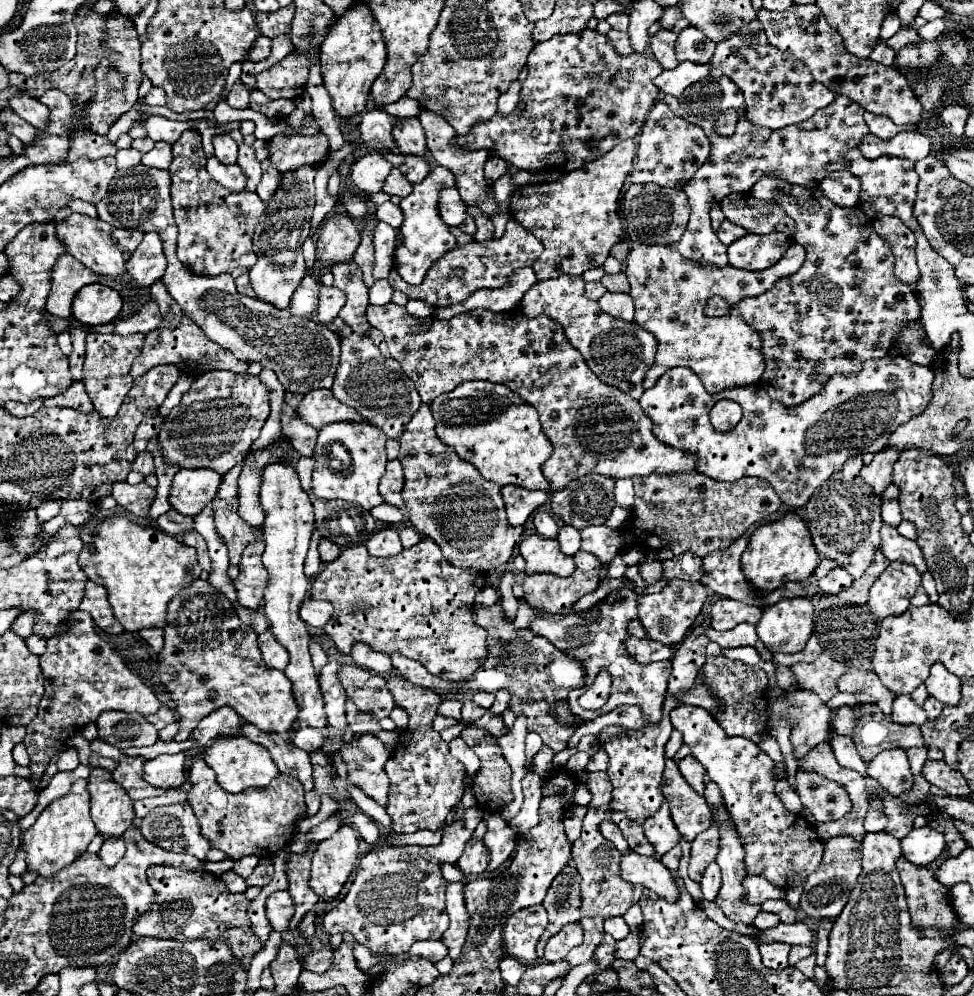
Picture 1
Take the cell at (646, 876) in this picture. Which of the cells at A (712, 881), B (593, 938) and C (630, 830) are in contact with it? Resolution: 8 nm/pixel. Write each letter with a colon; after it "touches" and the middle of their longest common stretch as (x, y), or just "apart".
A: apart
B: touches (623, 878)
C: touches (641, 854)

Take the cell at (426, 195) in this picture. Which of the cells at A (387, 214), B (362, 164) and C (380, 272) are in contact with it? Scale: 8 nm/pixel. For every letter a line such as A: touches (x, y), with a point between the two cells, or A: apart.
A: touches (402, 216)
B: apart
C: touches (395, 248)

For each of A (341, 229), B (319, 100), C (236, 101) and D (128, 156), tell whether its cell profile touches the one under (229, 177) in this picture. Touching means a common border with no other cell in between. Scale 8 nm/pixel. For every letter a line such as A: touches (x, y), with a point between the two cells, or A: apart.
A: apart
B: apart
C: apart
D: apart

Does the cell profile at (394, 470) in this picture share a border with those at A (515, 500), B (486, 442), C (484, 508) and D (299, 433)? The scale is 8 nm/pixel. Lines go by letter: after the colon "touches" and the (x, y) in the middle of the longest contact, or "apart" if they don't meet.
A: apart
B: apart
C: touches (402, 487)
D: apart

